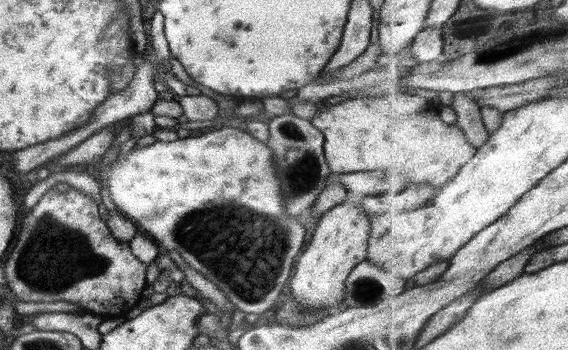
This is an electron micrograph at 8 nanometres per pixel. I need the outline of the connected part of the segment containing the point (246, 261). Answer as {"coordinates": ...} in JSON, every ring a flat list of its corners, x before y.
{"coordinates":[[218,126,217,130,197,137,178,138,175,141,165,142,157,140,144,147,135,145,135,148,132,148,128,153,118,154,113,163,99,169,99,175,101,176,99,182,103,189,107,189,109,199,117,206,117,211,133,221,139,231,147,235,158,246,162,245,168,251,177,251,185,260,185,263,188,263,209,281,215,283,225,293,229,301,233,303,236,310,247,315,251,315,251,313,259,315,259,313,265,313,269,307,274,307,277,304,279,295,281,295,281,291,283,291,283,287,287,283,289,275,291,275,293,259,299,255,299,251,305,243,303,235,306,232,303,231,299,219,291,217,289,214,285,215,285,211,281,207,280,184,274,175,275,167,272,165,272,161,271,149,267,147,266,143,257,141,255,137,239,128]]}

